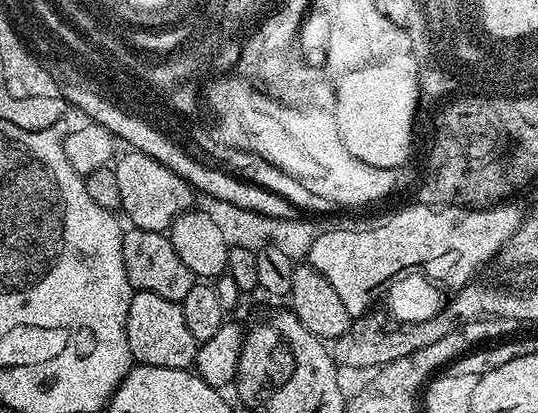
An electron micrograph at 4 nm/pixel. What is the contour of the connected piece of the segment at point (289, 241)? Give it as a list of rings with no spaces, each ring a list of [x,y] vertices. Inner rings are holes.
[[[198,194],[194,198],[194,206],[196,210],[206,213],[207,217],[210,217],[211,221],[218,226],[223,241],[228,243],[229,247],[251,249],[252,251],[273,247],[282,250],[287,257],[291,257],[295,261],[304,260],[308,256],[312,245],[319,239],[323,230],[321,225],[303,221],[303,219],[267,217],[265,214],[240,209],[237,205],[227,201],[219,201],[209,195]]]

